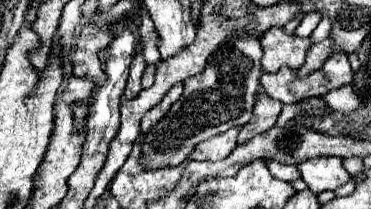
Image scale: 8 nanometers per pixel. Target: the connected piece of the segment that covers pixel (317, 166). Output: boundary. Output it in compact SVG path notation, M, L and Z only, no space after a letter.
M317 157L307 159L305 163L297 165L301 179L309 185L313 193L321 191L335 191L339 185L347 183L351 177L341 165L341 157Z

